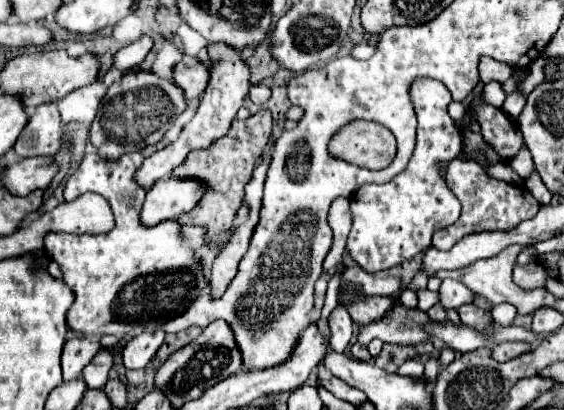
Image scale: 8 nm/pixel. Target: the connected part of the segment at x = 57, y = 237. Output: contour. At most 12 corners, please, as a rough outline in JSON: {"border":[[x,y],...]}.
{"border":[[87,146],[69,202],[101,194],[115,228],[49,232],[75,292],[67,326],[121,338],[209,288],[175,220],[139,222],[131,156]]}

